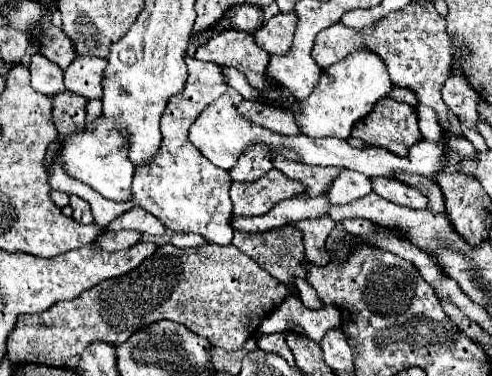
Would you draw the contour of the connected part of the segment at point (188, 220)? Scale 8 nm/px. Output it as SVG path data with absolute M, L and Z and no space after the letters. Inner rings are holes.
M185 56L185 64L189 70L187 84L183 92L171 96L171 100L167 102L165 114L161 118L163 142L151 162L135 168L131 198L127 202L105 200L93 188L85 188L83 182L75 182L75 178L69 178L69 174L61 174L61 166L57 166L57 152L55 152L53 166L49 172L51 188L57 188L87 200L99 230L107 232L109 222L113 222L117 216L125 214L127 210L141 206L143 210L157 216L173 232L193 232L193 234L201 234L207 242L213 242L213 244L231 244L231 238L233 238L233 226L231 226L233 204L229 198L231 176L227 170L221 170L213 166L207 158L203 158L203 154L197 152L187 138L189 126L215 98L219 98L227 90L227 82L219 64L201 62L191 56Z

